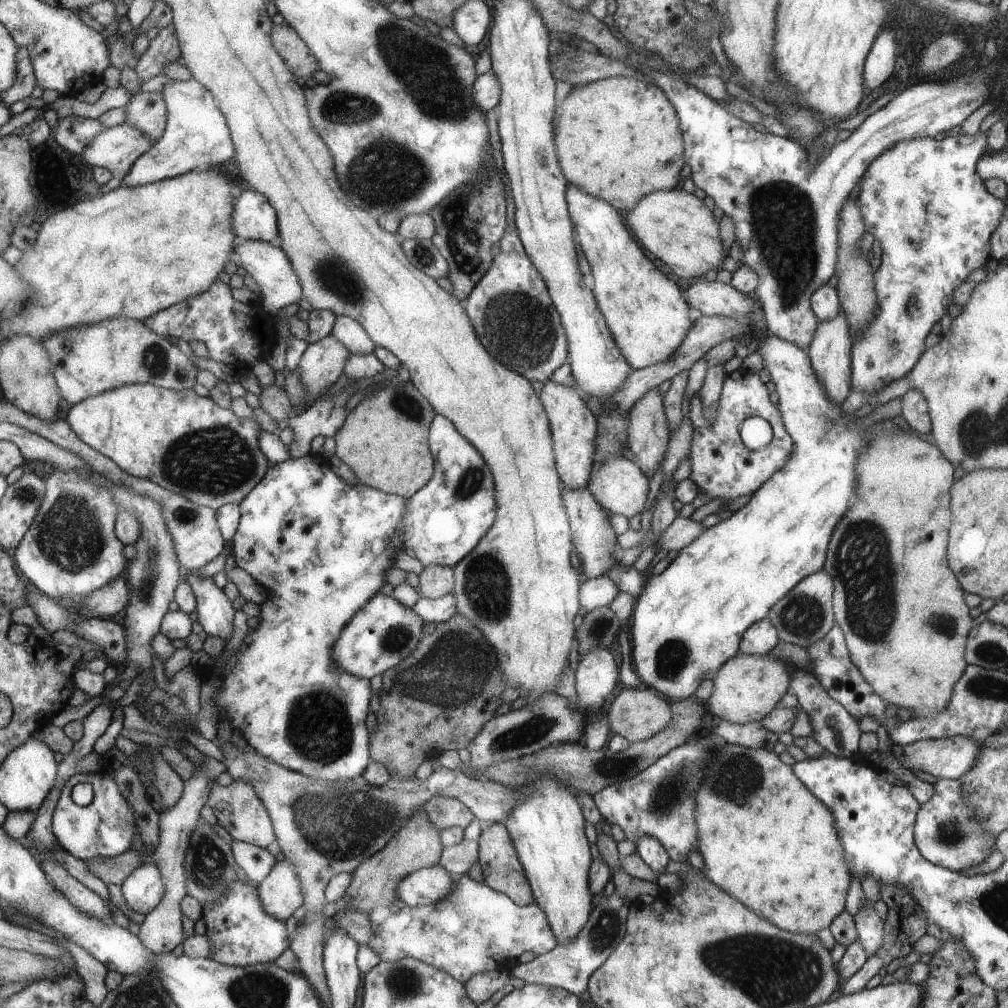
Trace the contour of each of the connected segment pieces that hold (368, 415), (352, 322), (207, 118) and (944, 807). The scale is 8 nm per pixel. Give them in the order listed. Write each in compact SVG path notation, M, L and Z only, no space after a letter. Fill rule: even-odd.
M408 381L402 383L397 387L384 387L381 391L368 395L364 398L345 418L341 429L335 434L335 454L354 472L360 483L366 486L375 488L376 490L388 493L389 495L398 495L406 497L407 499L412 495L415 495L422 487L426 487L430 482L432 475L435 474L435 457L431 452L430 447L430 428L432 421L434 420L437 413L431 405L430 401L416 388L414 383Z
M337 315L331 334L347 345L347 349L355 355L371 355L377 347L356 319L344 315Z
M193 78L188 81L170 79L165 82L162 96L167 104L167 126L155 146L132 163L122 187L134 188L171 179L193 171L219 168L222 163L234 160L235 145L226 116L212 92Z
M937 779L932 798L921 804L914 824L915 843L920 854L932 864L952 872L976 866L984 862L994 850L995 836L984 831L975 809L963 796L963 785L958 779Z

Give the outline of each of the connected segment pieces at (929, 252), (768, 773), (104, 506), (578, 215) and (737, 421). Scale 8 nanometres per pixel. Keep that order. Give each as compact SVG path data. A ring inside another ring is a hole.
M980 132L975 135L960 135L951 134L943 140L934 140L933 138L915 138L905 141L900 141L892 148L889 148L882 155L875 158L870 167L867 168L866 174L863 175L862 188L858 188L860 194L858 195L859 203L863 209L863 219L866 224L866 229L874 235L882 248L880 267L875 272L875 291L878 293L879 312L877 316L865 328L856 335L854 350L851 352L851 373L853 390L863 390L868 394L876 394L882 390L884 386L889 385L894 380L903 379L910 374L915 368L915 364L919 362L922 352L926 351L924 340L930 334L932 326L946 314L950 302L953 302L956 287L967 280L967 278L978 268L983 268L984 265L992 259L990 237L1003 215L1007 203L995 196L992 196L984 186L984 181L978 176L976 172L976 163L980 157L986 152L987 136Z
M720 742L715 759L706 768L703 783L700 783L695 799L697 802L695 820L698 822L699 833L698 852L704 858L705 868L702 872L709 881L719 885L724 892L735 897L742 904L748 904L748 908L752 908L758 916L772 920L778 928L784 928L788 932L817 934L819 930L830 928L832 922L844 910L844 902L846 902L846 894L848 894L848 886L850 886L847 856L842 848L832 811L796 776L790 765L782 762L774 751L749 749L740 745Z
M53 469L53 473L44 477L44 482L46 495L42 507L20 546L13 551L17 568L22 578L40 594L51 599L72 598L79 603L91 592L107 586L126 568L126 560L122 556L123 542L115 532L115 522L120 511L113 503L115 497L111 496L111 490L96 485L91 477L85 479L83 473Z
M571 182L569 186L567 204L576 228L576 238L580 240L582 254L590 264L593 292L620 352L627 357L633 370L678 355L694 326L690 320L690 306L680 288L661 271L658 272L652 260L638 248L625 218L615 205L600 197L594 198Z
M739 369L726 374L718 401L718 414L713 423L704 418L694 418L693 437L691 442L692 473L690 480L696 484L697 494L708 498L738 498L739 496L755 493L766 483L775 472L782 470L795 451L795 441L783 423L782 413L778 412L768 398L766 386L760 382L756 374L750 374L746 369ZM750 417L762 417L773 430L770 444L751 451L740 436L742 423Z

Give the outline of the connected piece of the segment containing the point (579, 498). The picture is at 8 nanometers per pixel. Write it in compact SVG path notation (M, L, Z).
M587 486L579 489L564 488L562 495L568 516L571 516L572 530L576 532L575 547L581 570L588 579L607 576L607 572L618 563L621 550L616 542L617 536L610 525L606 510L602 508Z

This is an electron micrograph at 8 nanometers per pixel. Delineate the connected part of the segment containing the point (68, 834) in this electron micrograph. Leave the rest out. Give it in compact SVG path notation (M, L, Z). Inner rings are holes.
M101 770L91 775L76 773L64 783L53 808L53 833L66 852L87 861L96 857L112 858L126 851L131 852L134 836L139 834L139 830L135 824L132 804L122 794L114 777L106 770ZM79 782L88 782L93 788L93 799L86 806L79 806L70 797L72 788Z

